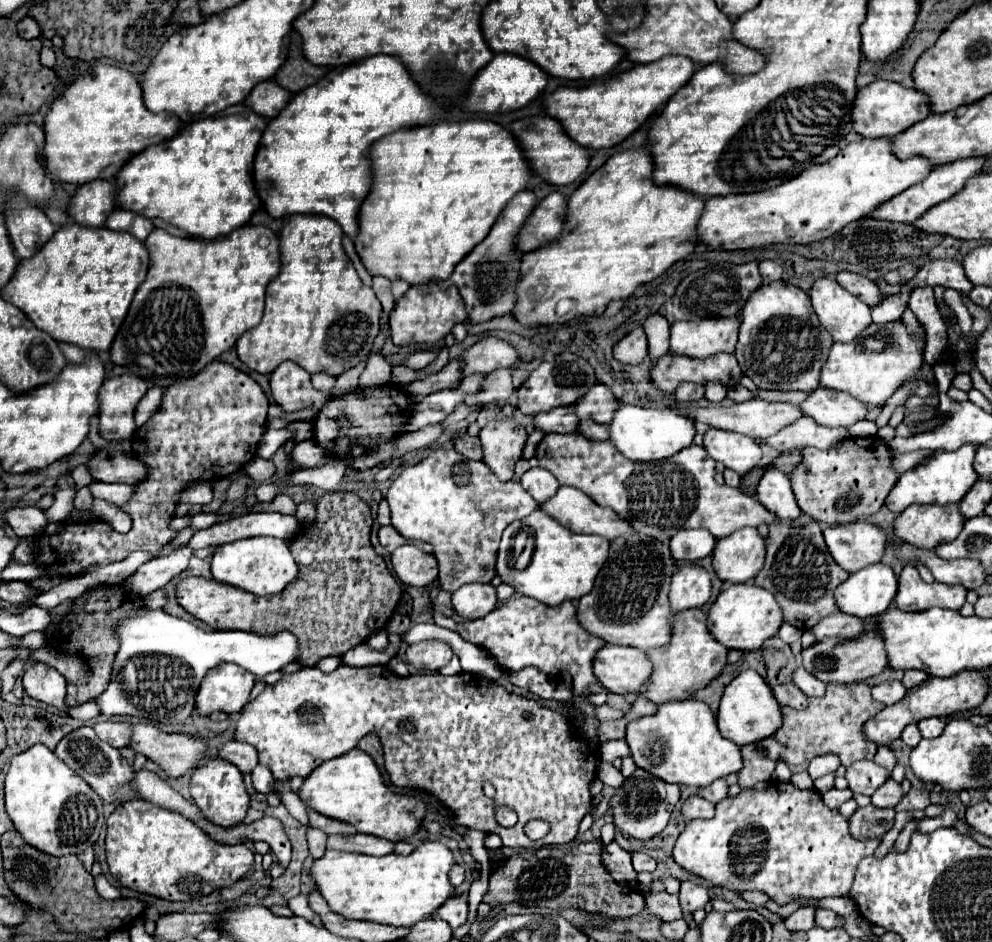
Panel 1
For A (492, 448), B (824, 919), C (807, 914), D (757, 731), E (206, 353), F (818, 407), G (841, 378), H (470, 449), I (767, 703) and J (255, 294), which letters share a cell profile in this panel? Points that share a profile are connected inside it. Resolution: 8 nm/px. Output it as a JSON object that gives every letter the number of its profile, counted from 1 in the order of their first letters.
{"A":1,"B":2,"C":3,"D":4,"E":5,"F":6,"G":7,"H":8,"I":4,"J":5}

